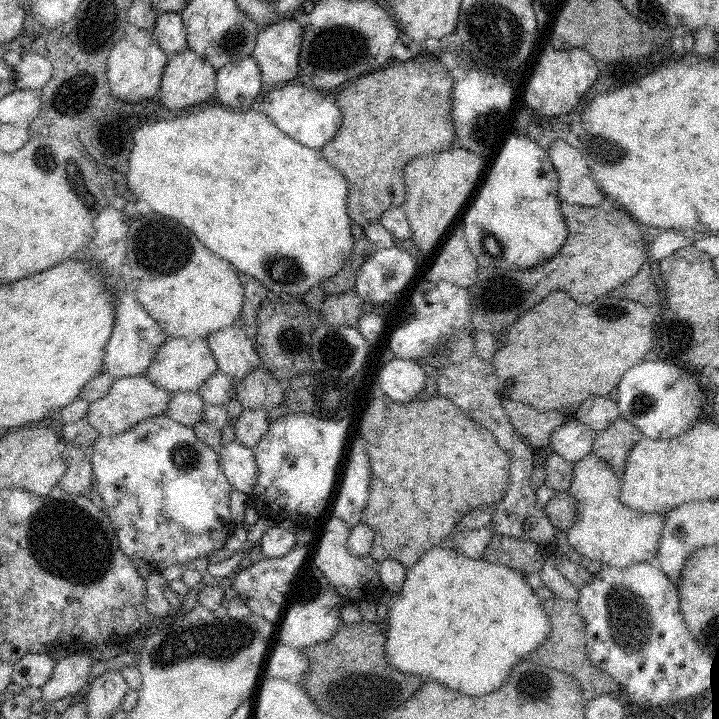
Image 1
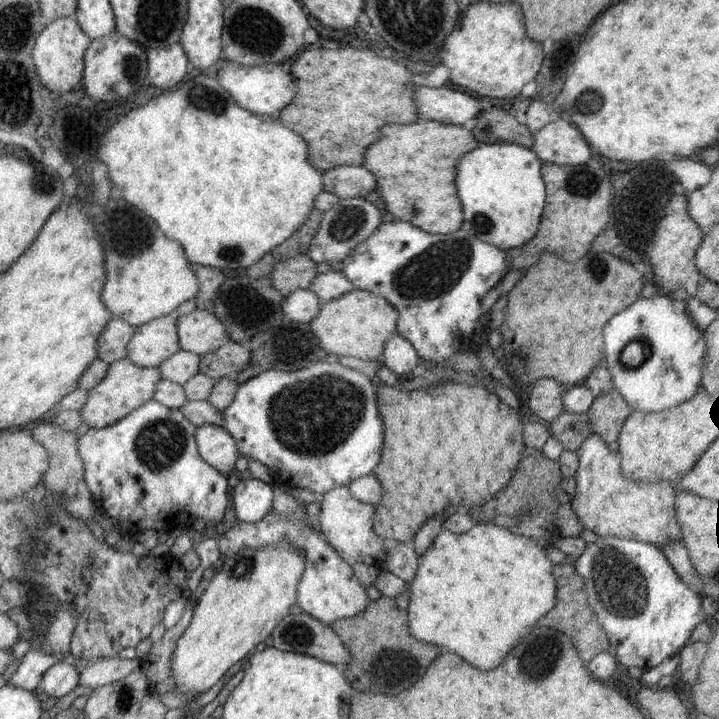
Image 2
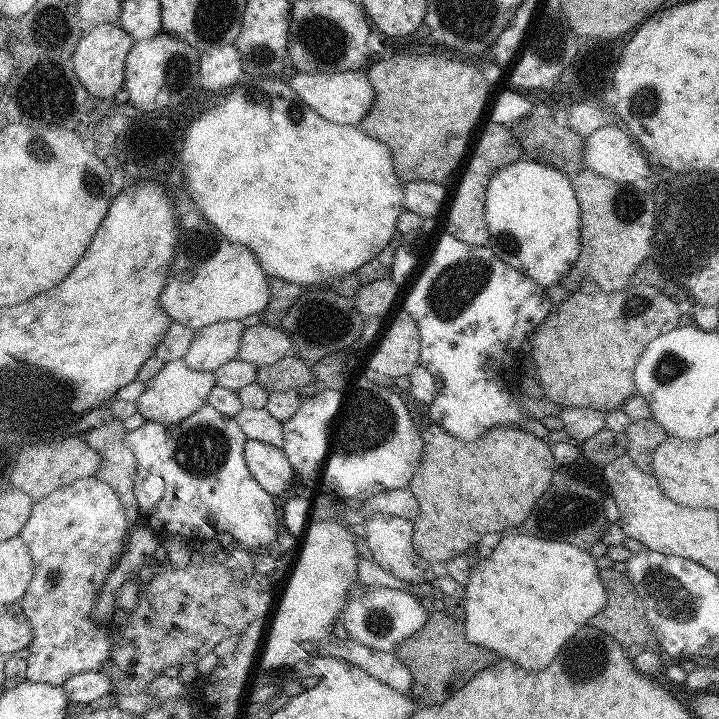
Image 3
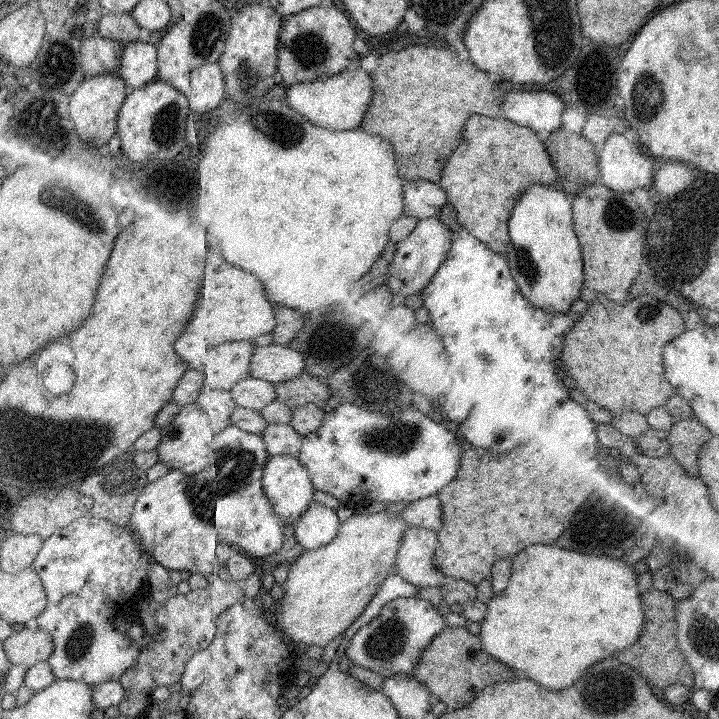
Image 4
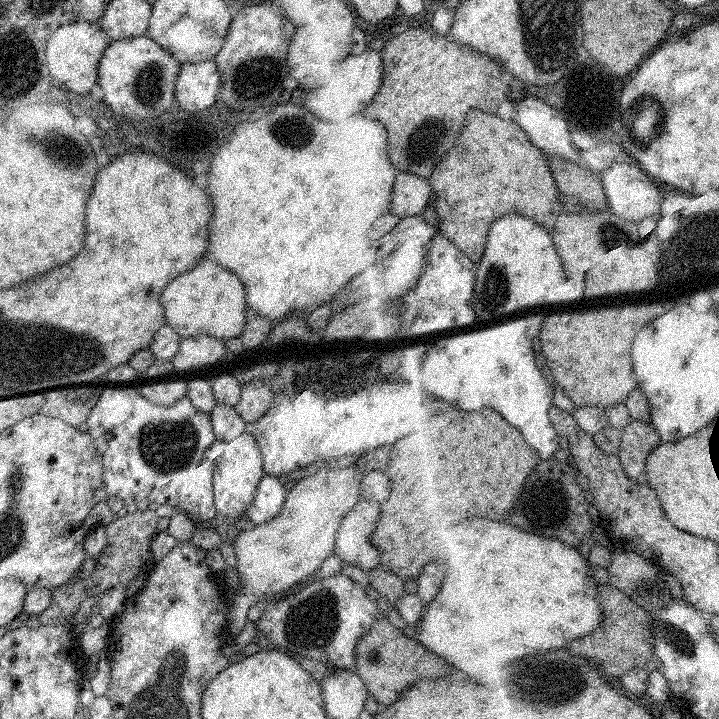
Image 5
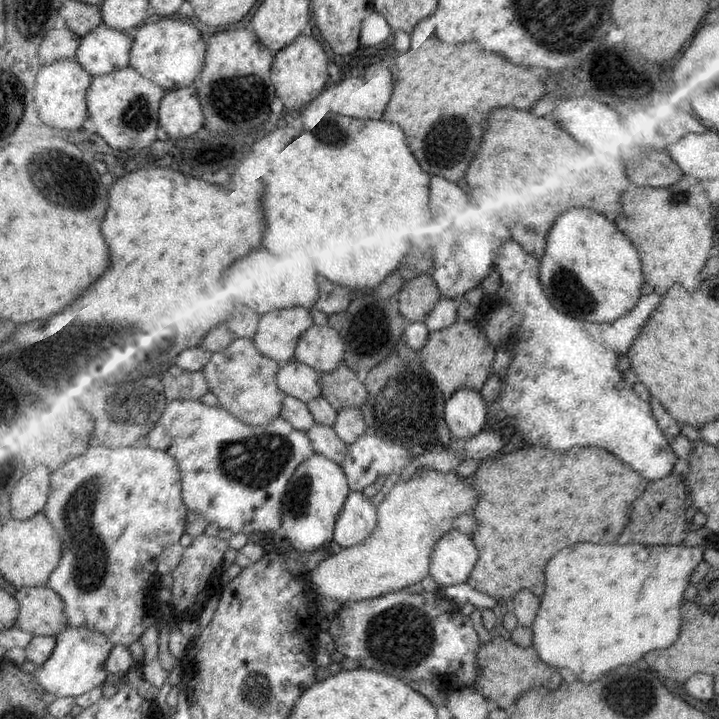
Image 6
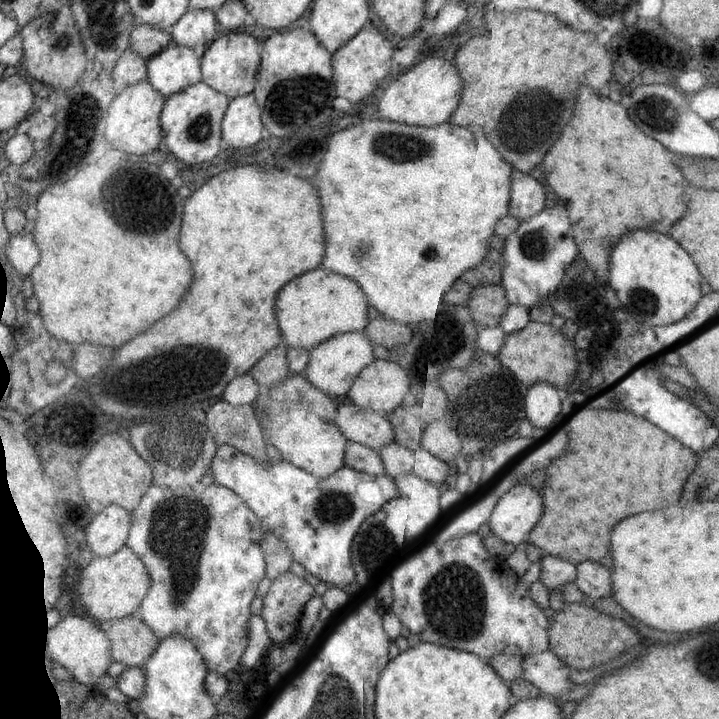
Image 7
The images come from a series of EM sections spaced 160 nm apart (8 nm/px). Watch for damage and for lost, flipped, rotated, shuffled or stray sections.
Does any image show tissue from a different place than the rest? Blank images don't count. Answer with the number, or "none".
none

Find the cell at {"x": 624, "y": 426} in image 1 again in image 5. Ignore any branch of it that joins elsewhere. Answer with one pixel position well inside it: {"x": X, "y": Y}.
{"x": 637, "y": 440}

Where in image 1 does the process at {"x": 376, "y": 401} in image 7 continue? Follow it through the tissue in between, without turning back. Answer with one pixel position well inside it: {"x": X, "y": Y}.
{"x": 236, "y": 352}

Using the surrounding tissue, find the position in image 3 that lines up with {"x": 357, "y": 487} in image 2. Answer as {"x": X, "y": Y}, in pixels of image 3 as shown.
{"x": 383, "y": 502}

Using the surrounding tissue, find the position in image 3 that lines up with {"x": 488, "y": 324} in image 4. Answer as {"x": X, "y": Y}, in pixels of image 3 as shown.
{"x": 470, "y": 316}

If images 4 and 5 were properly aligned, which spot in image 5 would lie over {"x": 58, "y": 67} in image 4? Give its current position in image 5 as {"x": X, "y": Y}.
{"x": 44, "y": 2}

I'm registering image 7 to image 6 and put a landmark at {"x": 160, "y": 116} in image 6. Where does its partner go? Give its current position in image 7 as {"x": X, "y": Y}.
{"x": 231, "y": 124}

